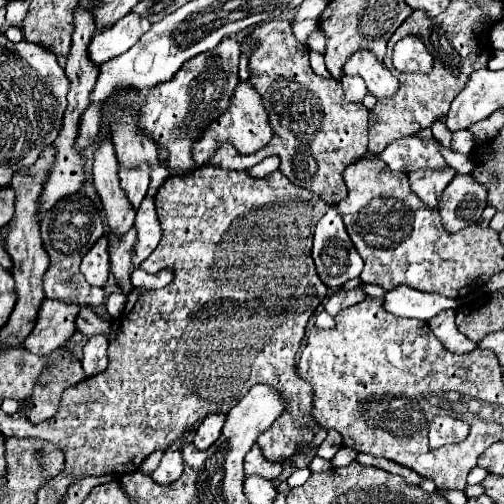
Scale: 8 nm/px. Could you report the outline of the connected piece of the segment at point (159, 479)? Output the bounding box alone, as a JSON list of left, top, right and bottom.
[150,450,184,484]

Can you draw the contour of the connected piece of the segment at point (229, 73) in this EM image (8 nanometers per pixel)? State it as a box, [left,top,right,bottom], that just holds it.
[140,38,240,174]

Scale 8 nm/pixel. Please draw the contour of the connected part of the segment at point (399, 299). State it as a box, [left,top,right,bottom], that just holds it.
[384,286,458,322]

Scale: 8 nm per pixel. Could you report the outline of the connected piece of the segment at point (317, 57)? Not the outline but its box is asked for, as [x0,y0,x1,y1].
[310,50,330,78]

